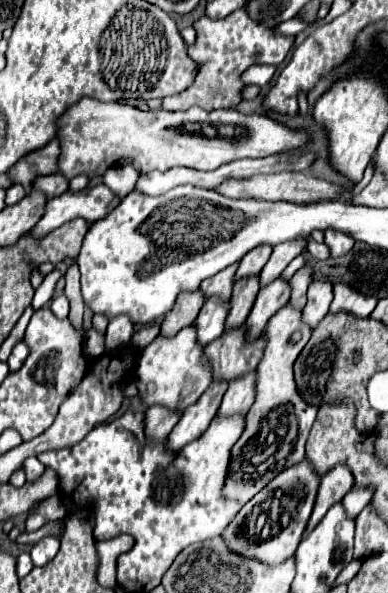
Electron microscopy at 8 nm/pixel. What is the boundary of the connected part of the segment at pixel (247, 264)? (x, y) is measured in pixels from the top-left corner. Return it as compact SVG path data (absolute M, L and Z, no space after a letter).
M257 246L255 250L251 250L247 256L241 258L237 274L235 274L235 282L239 282L241 278L249 278L249 276L257 276L259 270L267 264L271 256L271 246Z

